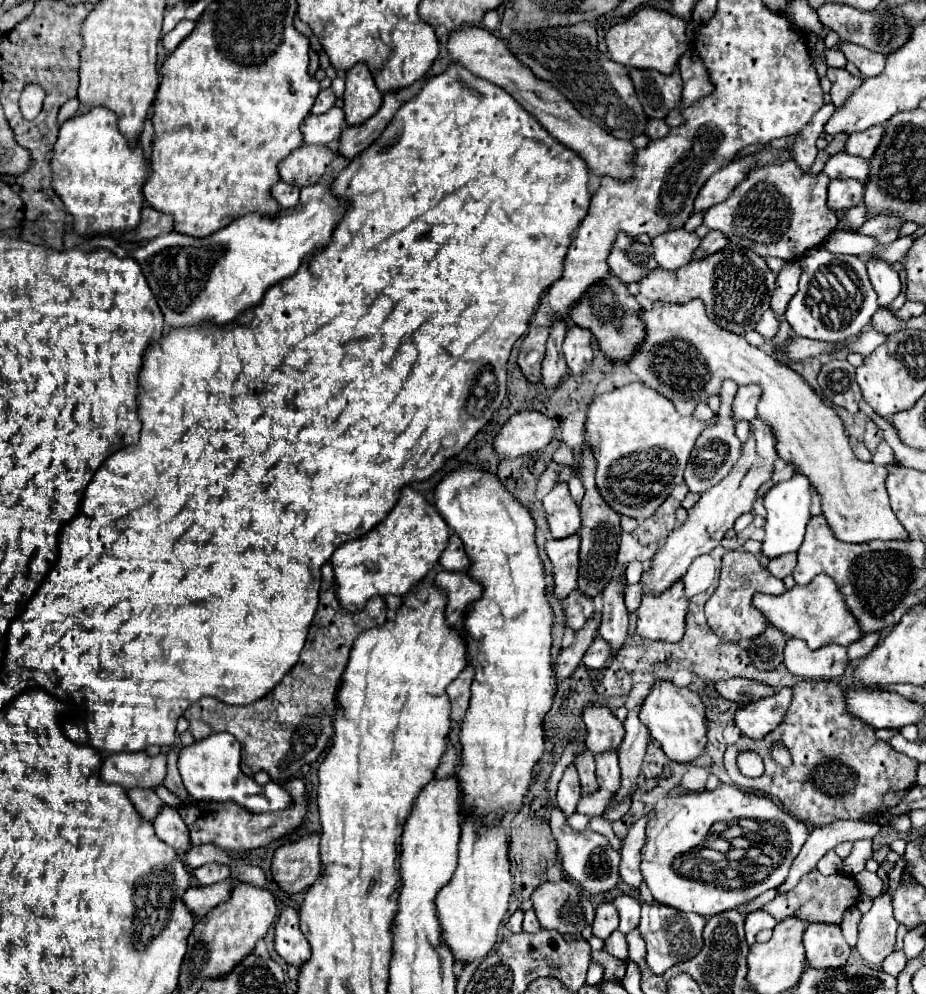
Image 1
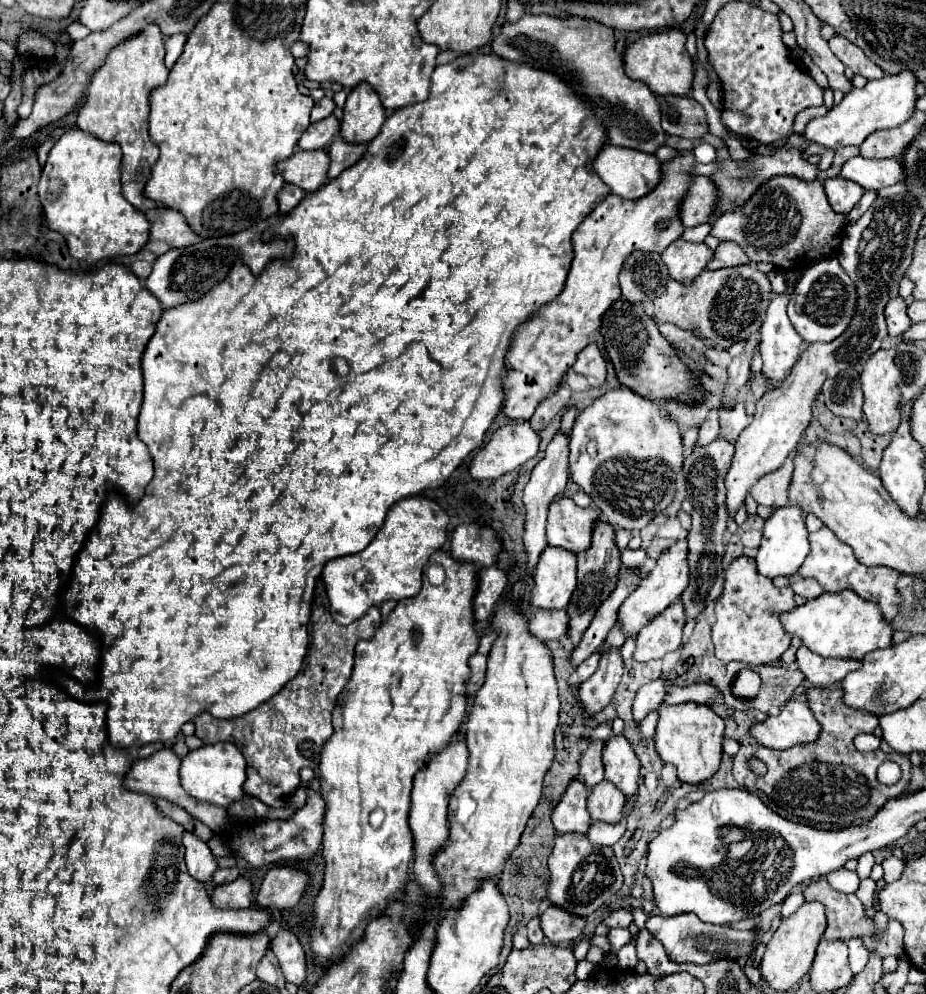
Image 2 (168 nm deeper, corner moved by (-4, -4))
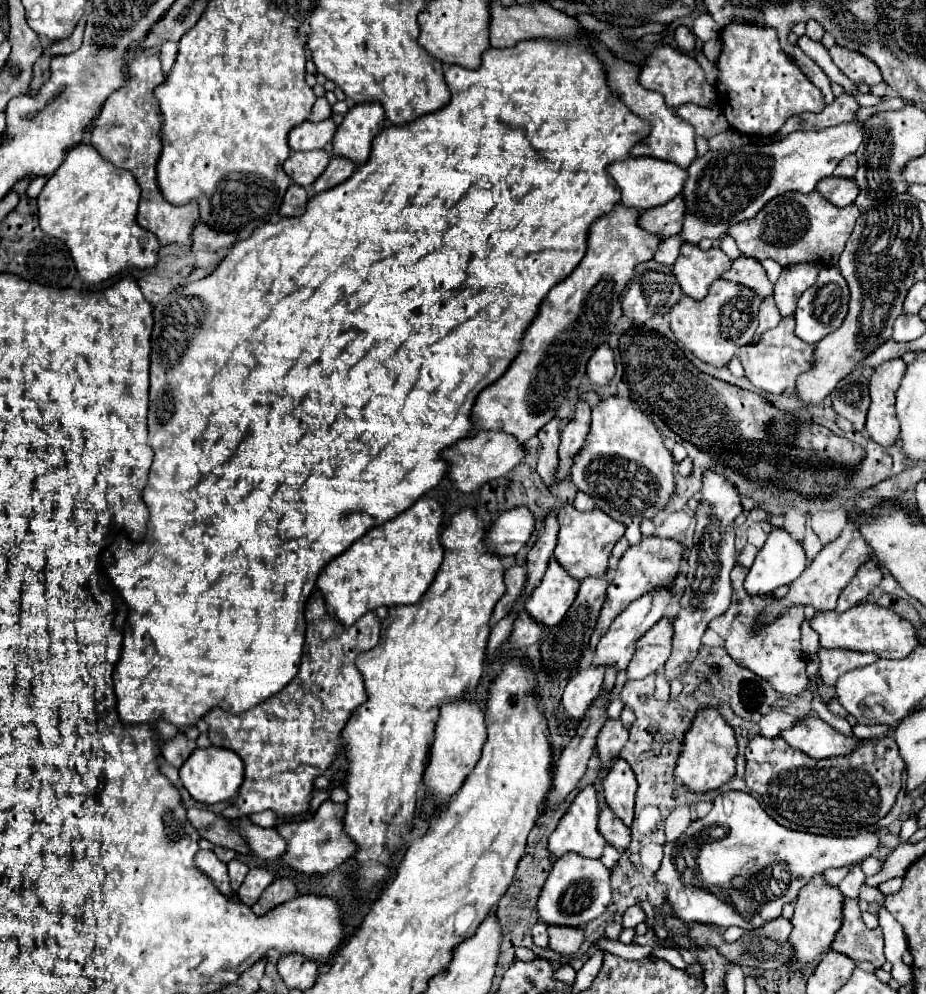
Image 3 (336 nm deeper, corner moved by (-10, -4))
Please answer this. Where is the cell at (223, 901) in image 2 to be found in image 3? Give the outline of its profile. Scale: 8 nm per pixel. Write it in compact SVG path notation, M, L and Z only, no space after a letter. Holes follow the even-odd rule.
M264 868L250 870L242 888L236 892L238 900L246 906L252 906L260 898L260 894L264 892L264 888L268 888L274 880L276 880L276 874L270 870L264 870Z

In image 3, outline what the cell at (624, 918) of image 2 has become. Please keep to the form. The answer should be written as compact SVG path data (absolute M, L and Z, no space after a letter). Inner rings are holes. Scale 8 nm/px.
M630 906L630 908L624 912L624 922L622 922L622 926L624 926L624 928L634 928L634 926L638 926L638 924L644 922L644 920L646 920L644 910L642 910L640 906Z

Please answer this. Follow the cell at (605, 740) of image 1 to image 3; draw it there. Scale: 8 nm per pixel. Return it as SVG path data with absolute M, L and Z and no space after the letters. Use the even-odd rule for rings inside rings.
M616 760L612 770L604 780L604 798L610 810L626 824L632 824L634 818L634 794L636 794L636 778L632 768L624 760Z

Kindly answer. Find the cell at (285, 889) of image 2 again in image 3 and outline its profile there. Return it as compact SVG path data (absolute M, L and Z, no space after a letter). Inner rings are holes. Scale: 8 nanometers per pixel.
M278 878L274 884L270 884L264 894L258 898L258 902L252 906L252 912L256 916L264 916L266 912L270 912L272 908L292 900L296 896L296 886L292 880L288 878Z

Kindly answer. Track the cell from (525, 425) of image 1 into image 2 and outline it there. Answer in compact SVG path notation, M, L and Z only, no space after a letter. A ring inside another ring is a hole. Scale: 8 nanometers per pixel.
M528 420L510 422L502 428L498 428L492 434L490 442L478 450L478 454L474 456L474 460L470 464L470 476L476 480L494 480L510 470L516 470L518 466L522 466L530 458L534 458L538 454L538 448L540 448L540 434L532 428L532 424Z

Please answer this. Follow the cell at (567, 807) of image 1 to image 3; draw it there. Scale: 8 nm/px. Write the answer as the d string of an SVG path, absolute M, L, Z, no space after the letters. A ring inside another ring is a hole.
M586 786L548 838L552 860L558 860L568 852L576 852L584 858L600 858L606 840L602 840L602 834L598 832L598 812L596 790L594 786Z

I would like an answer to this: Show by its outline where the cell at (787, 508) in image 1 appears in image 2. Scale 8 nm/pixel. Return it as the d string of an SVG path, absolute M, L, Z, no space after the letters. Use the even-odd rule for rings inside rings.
M798 504L776 508L772 512L772 516L764 522L764 536L762 536L758 556L756 556L758 572L766 578L796 574L796 570L800 568L800 564L804 562L808 552L810 552L810 544L808 544L808 530L806 530L806 520L804 520L802 508Z

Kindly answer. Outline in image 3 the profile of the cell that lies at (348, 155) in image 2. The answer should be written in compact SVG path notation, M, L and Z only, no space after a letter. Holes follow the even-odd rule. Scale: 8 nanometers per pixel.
M332 158L326 172L322 172L322 176L312 184L312 194L320 194L326 192L338 184L342 184L346 178L350 178L356 170L356 164L346 160L346 158Z

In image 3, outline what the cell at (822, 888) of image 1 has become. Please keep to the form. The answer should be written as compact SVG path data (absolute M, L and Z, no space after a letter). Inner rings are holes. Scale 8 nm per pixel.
M858 900L844 902L844 924L832 942L832 950L852 958L856 964L872 962L876 968L880 968L886 962L882 928L868 930L864 926Z

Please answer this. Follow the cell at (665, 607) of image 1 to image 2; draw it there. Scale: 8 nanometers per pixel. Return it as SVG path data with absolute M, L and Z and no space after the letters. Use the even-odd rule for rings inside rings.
M676 600L656 618L652 618L644 628L640 628L638 646L632 658L638 662L648 662L678 650L682 646L684 622L684 604Z

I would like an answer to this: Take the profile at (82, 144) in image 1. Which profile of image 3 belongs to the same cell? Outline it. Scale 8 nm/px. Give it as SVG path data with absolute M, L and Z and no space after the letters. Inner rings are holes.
M78 144L68 152L64 164L42 188L38 196L38 220L44 234L62 240L68 246L84 286L94 286L98 282L112 278L114 274L120 274L126 268L146 270L156 264L160 244L152 232L146 232L144 228L138 226L136 222L138 200L140 200L140 188L132 172L126 172L102 160L94 146Z

